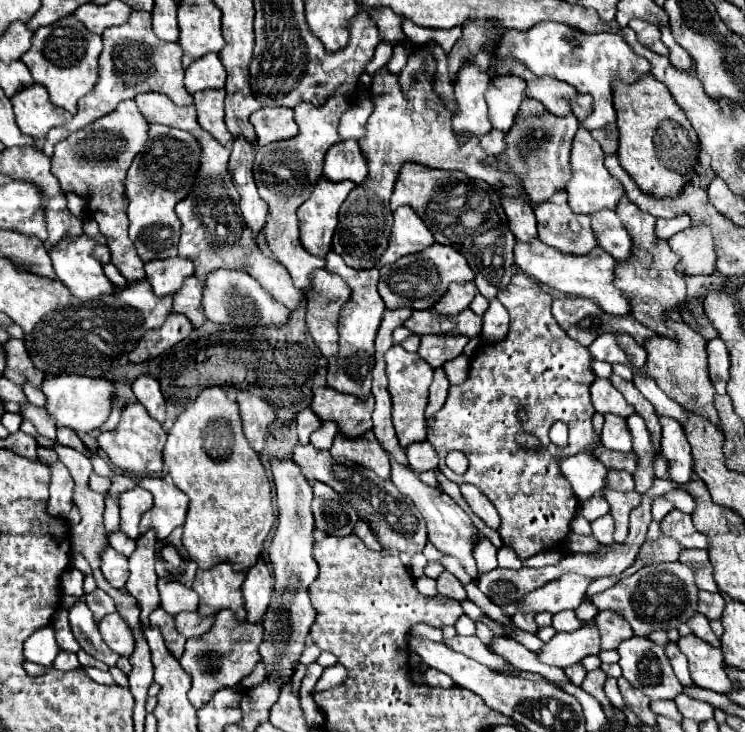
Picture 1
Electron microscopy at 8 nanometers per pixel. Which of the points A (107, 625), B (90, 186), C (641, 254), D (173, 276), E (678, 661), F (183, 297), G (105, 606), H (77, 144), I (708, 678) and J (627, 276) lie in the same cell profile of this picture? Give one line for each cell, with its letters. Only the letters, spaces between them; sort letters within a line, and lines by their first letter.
A
B H
C J
D
E
F
G
I

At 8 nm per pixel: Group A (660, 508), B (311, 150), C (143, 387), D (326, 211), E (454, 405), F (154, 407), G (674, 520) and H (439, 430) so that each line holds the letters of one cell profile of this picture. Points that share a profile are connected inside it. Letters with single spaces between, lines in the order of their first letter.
A
B
C F
D
E H
G

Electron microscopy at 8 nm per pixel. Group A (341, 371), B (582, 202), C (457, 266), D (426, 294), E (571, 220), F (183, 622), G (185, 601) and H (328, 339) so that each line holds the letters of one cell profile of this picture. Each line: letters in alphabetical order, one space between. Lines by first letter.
A
B
C D
E
F
G
H

